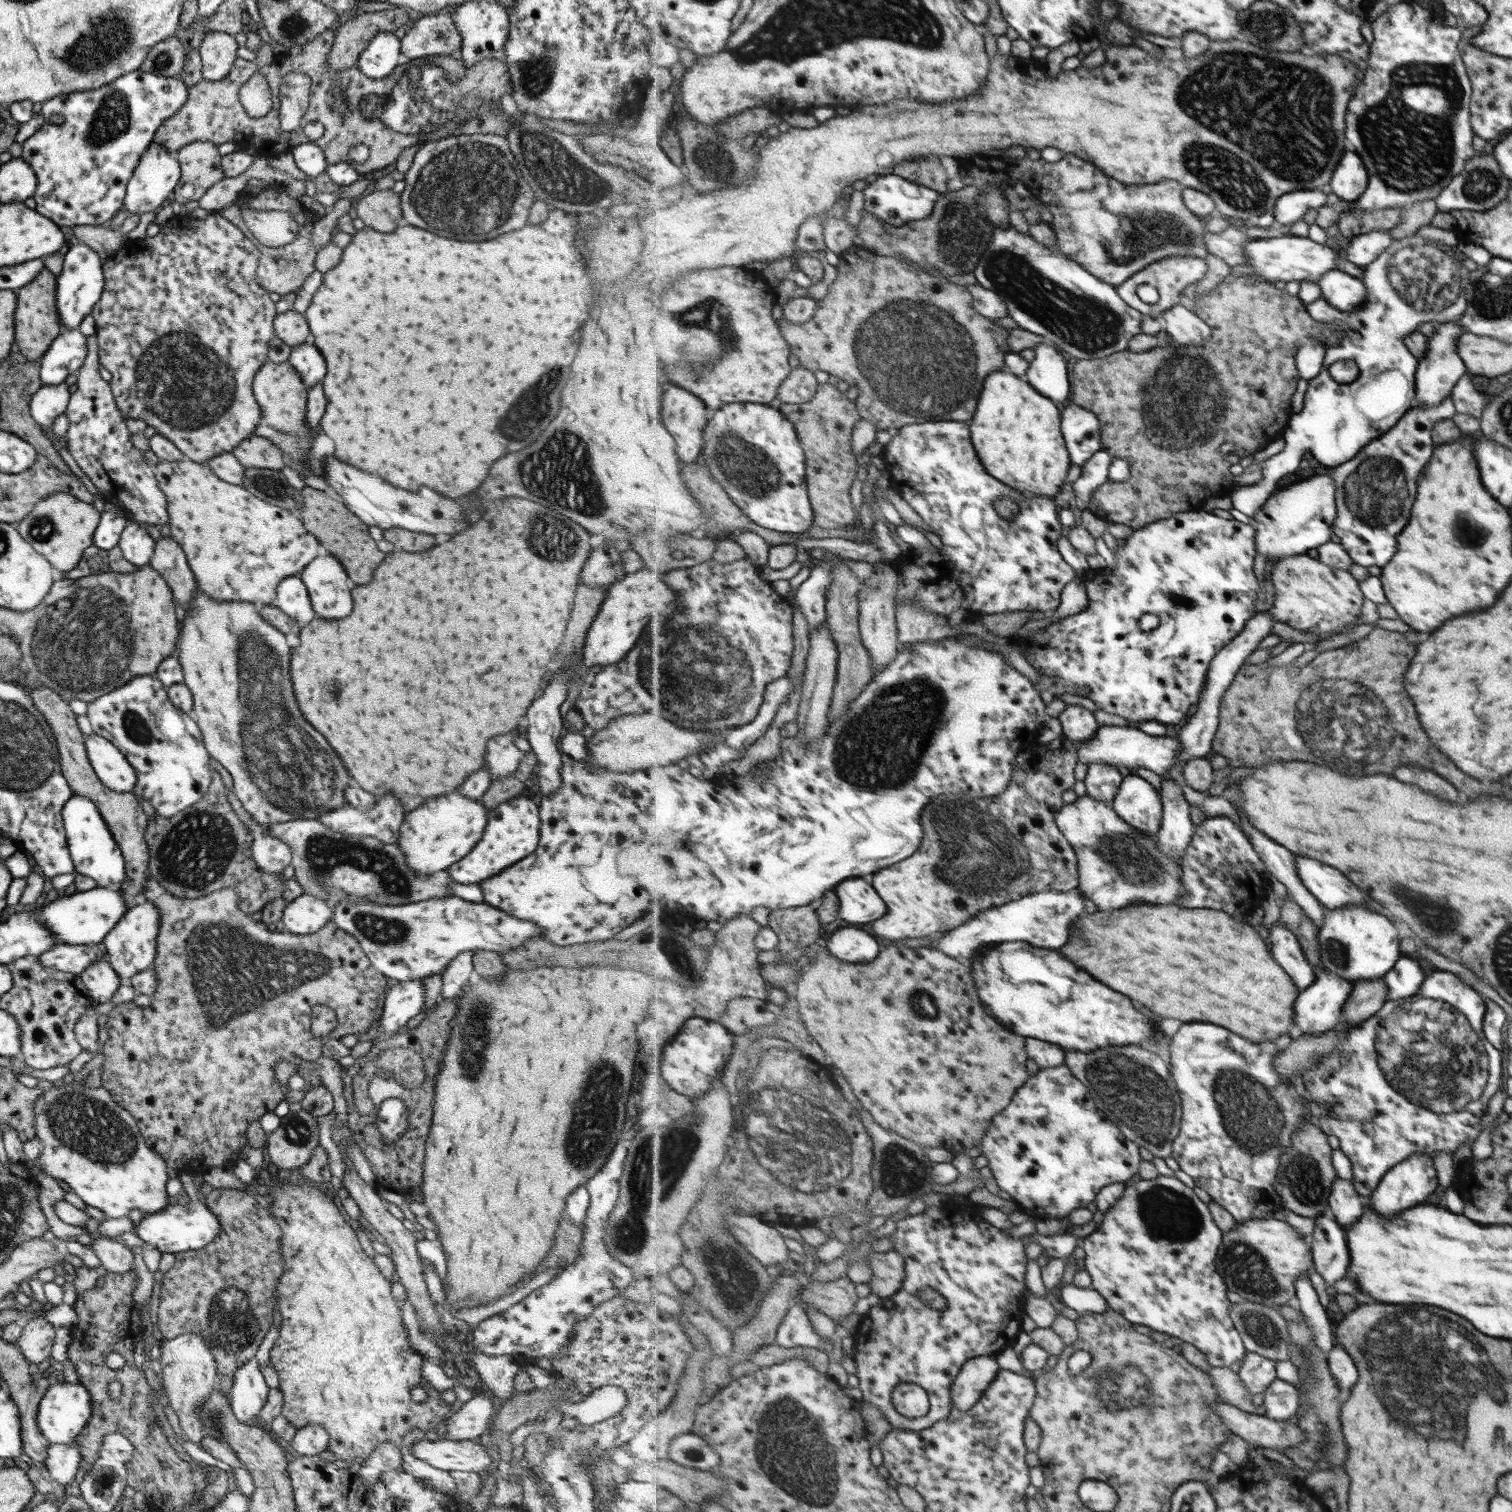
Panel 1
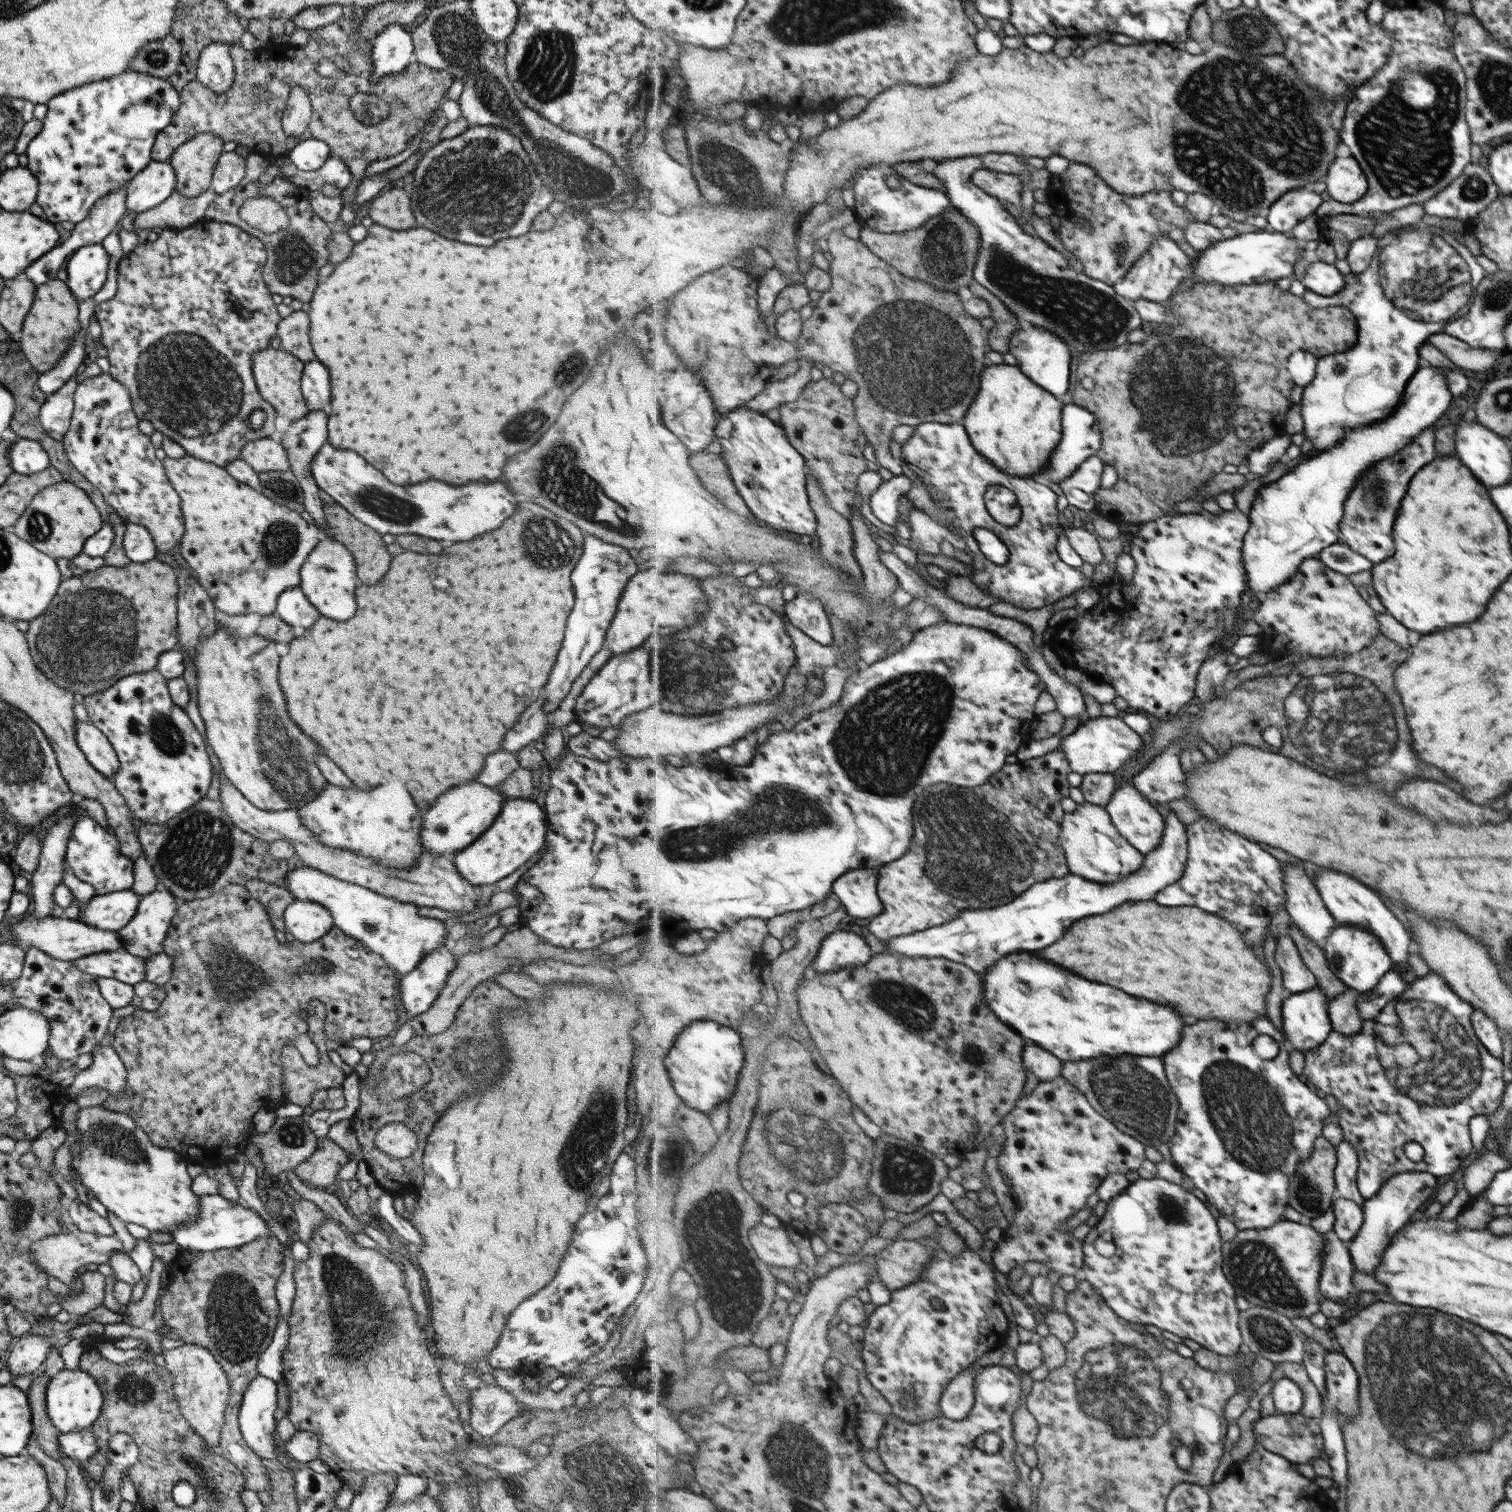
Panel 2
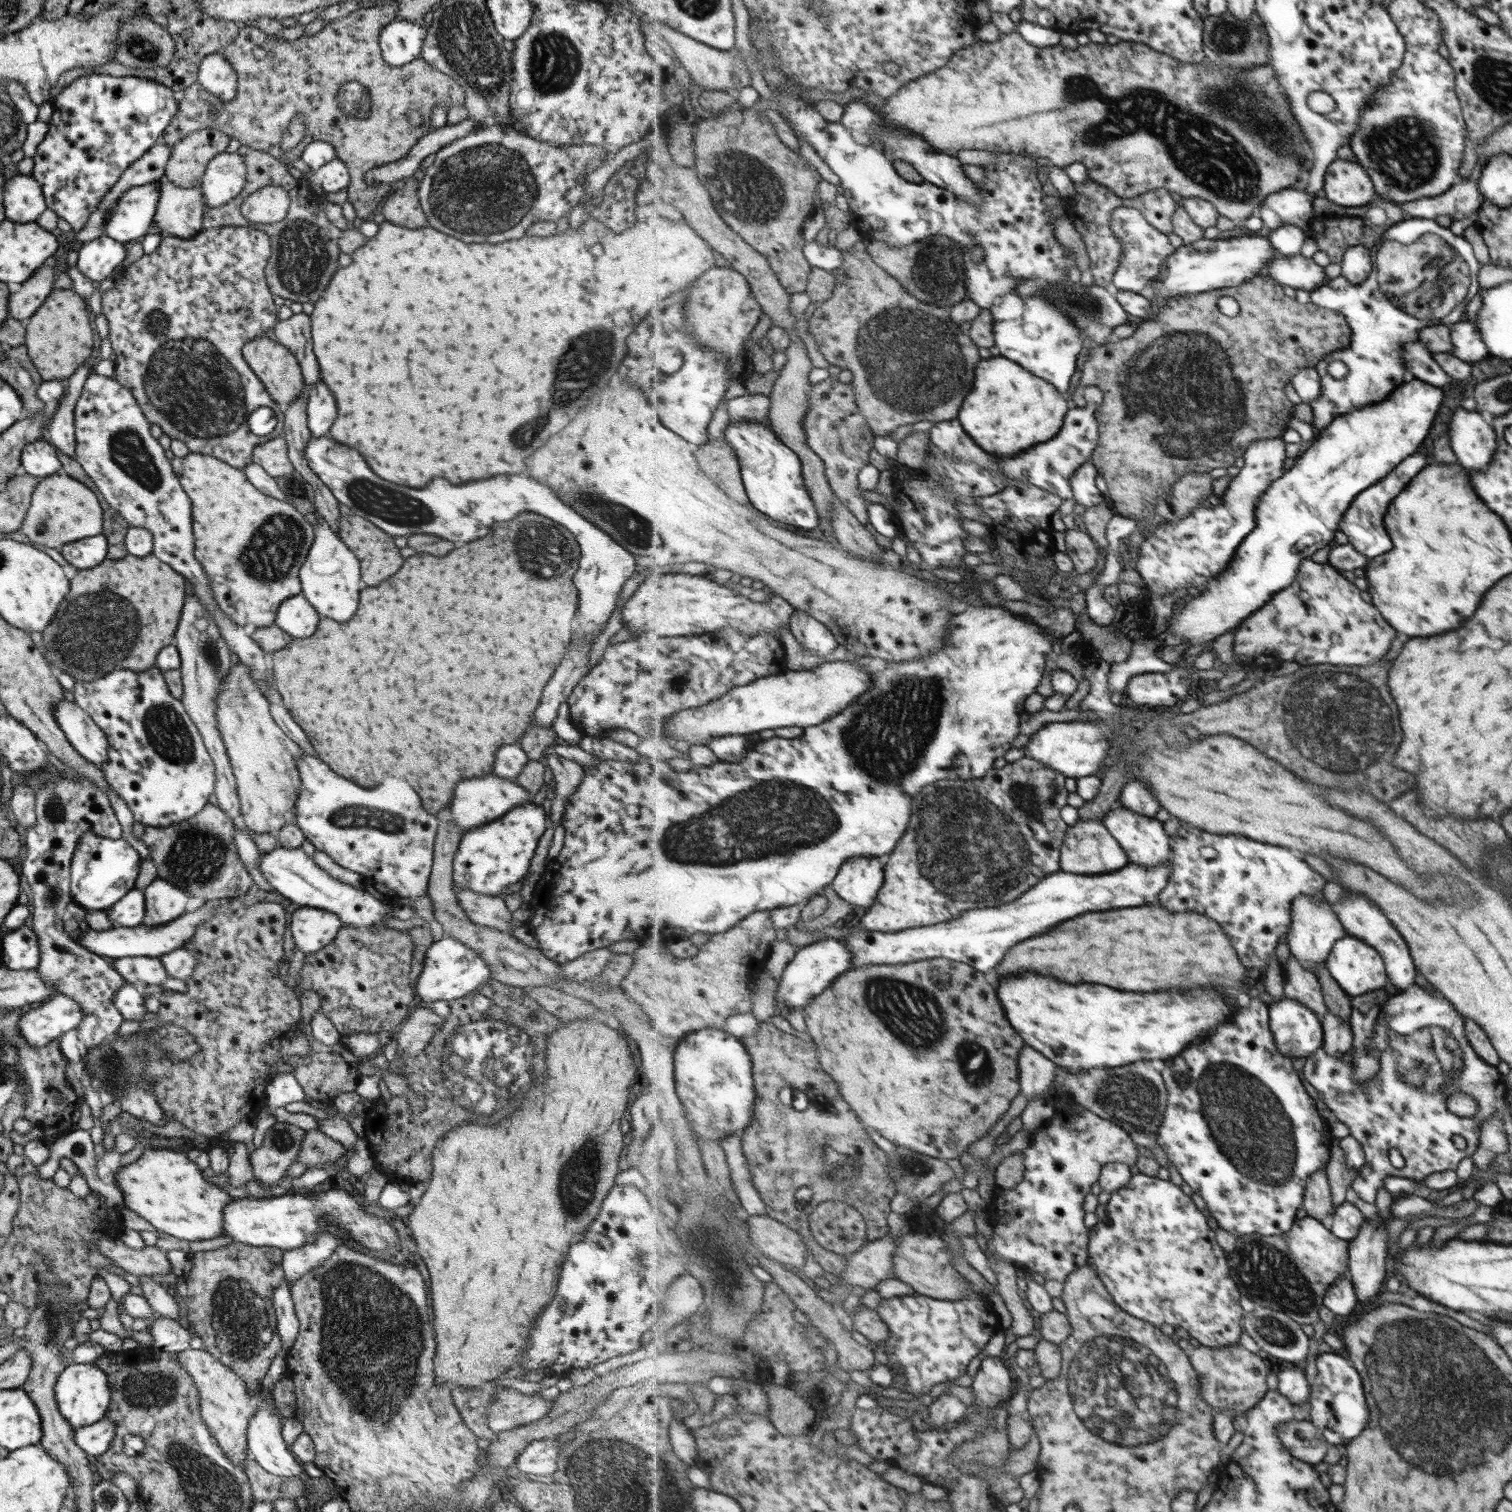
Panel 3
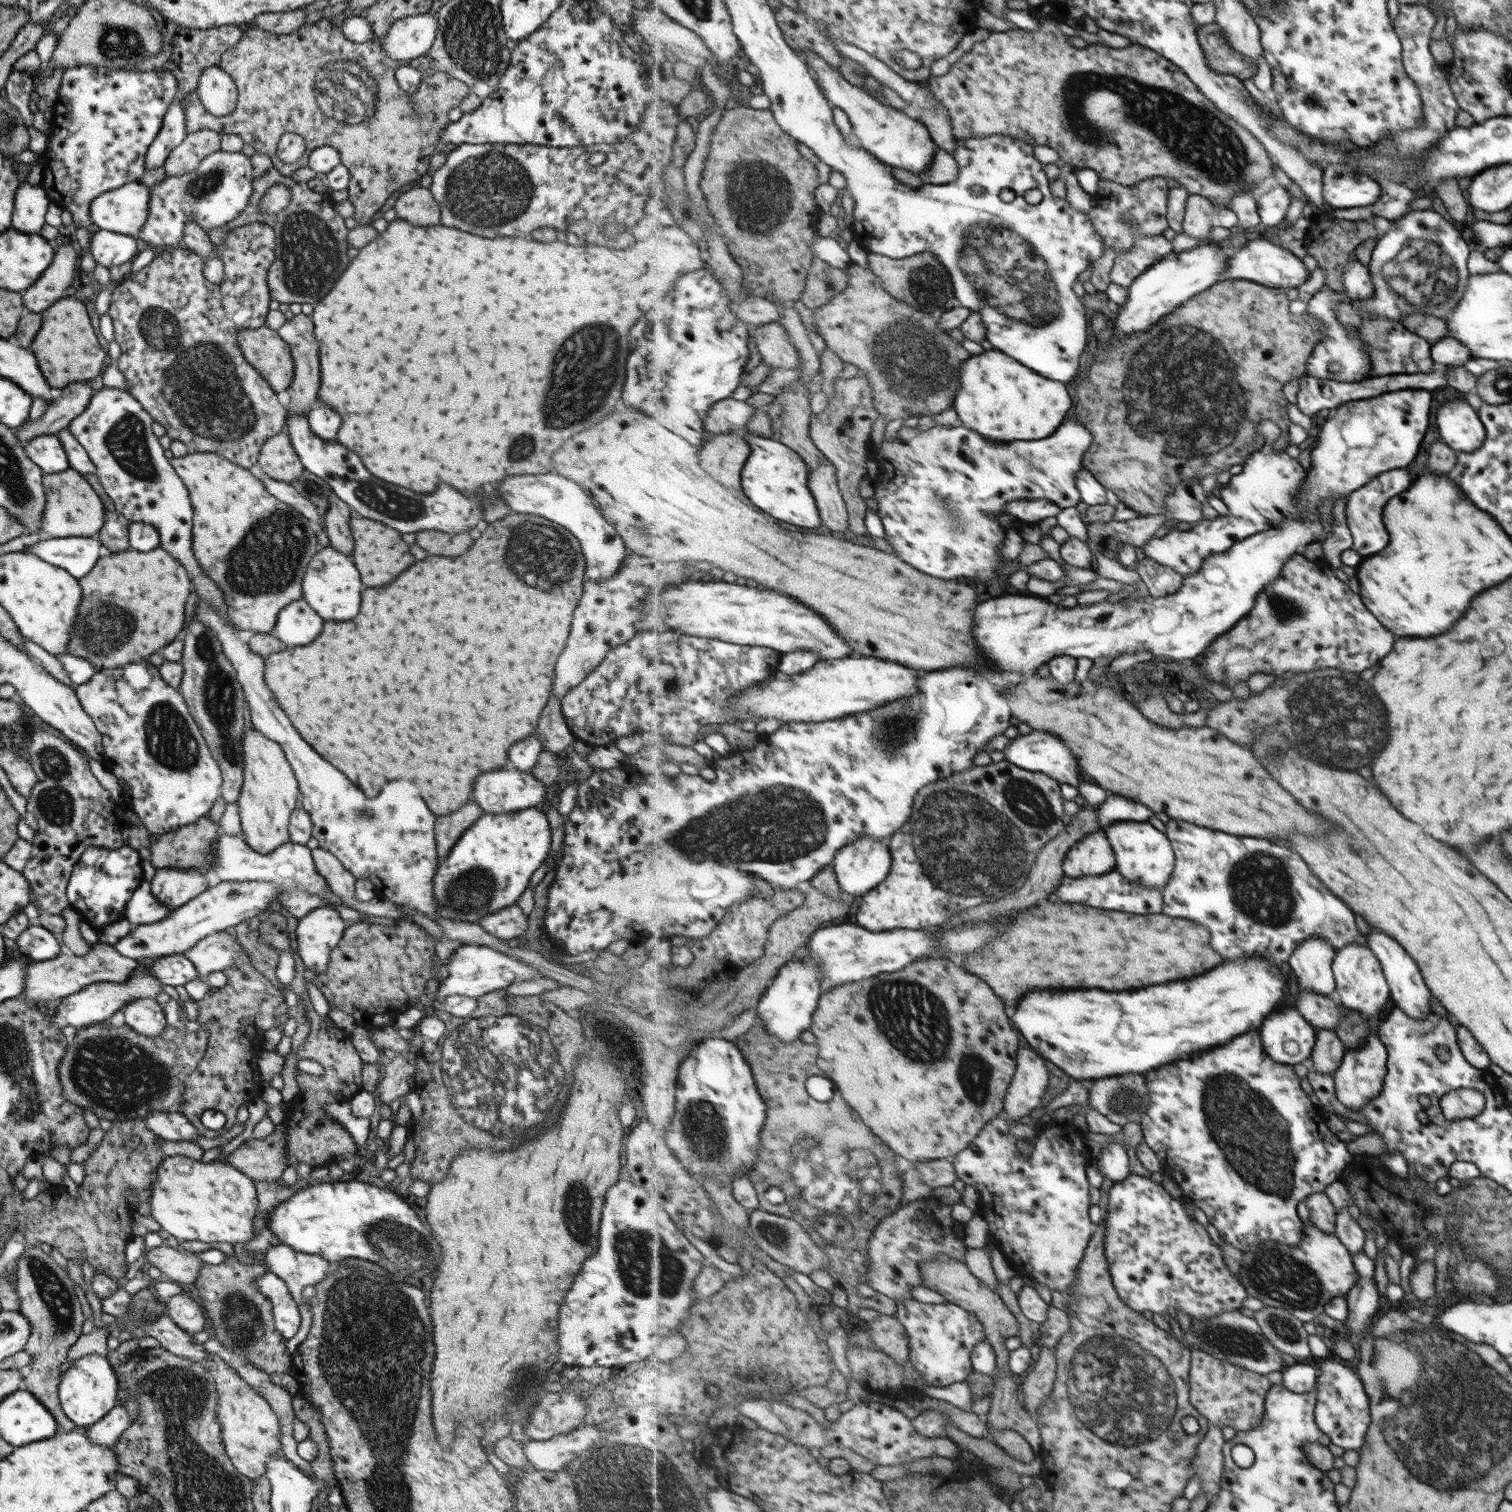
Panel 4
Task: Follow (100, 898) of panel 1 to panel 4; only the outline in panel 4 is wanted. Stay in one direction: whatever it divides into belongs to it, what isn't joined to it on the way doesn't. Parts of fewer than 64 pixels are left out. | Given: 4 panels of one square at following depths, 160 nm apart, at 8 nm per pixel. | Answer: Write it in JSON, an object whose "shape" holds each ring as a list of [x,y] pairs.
{"shape":[[[143,881],[133,892],[132,898],[126,903],[123,918],[132,925],[150,924],[163,920],[174,908],[164,906],[151,893],[151,884]]]}

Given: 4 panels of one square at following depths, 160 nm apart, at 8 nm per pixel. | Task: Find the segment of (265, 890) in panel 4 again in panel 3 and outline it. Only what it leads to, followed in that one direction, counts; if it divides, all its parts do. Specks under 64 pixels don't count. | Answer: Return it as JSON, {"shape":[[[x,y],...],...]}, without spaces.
{"shape":[[[206,901],[196,911],[185,912],[182,916],[170,920],[168,924],[160,926],[144,926],[140,924],[134,928],[118,927],[108,930],[97,931],[86,927],[83,924],[79,929],[79,941],[77,942],[88,952],[93,952],[98,956],[109,956],[112,959],[119,959],[129,956],[147,956],[156,958],[173,950],[183,948],[183,944],[193,935],[200,921],[208,920],[215,913],[213,901]]]}

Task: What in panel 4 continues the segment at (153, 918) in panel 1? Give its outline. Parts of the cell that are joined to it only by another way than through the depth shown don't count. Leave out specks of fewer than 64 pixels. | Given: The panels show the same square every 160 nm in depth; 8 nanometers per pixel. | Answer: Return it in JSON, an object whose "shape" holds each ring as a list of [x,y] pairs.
{"shape":[[[196,868],[156,869],[156,875],[150,884],[152,896],[164,906],[174,909],[180,908],[209,888],[206,877]]]}

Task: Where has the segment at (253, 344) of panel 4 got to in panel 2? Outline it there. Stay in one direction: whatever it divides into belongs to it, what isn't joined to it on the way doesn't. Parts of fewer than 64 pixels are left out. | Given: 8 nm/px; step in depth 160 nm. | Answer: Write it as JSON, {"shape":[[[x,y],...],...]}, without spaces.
{"shape":[[[271,346],[259,350],[252,355],[253,377],[258,387],[258,393],[264,401],[269,402],[277,416],[284,416],[290,420],[302,419],[309,413],[308,405],[301,391],[301,376],[305,363],[297,356],[284,349],[273,349]]]}

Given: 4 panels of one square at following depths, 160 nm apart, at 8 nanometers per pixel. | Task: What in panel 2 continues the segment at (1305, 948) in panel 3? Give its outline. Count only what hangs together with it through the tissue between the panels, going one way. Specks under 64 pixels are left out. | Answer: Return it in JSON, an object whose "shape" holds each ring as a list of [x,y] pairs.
{"shape":[[[1298,860],[1298,862],[1285,862],[1284,866],[1286,881],[1288,881],[1288,900],[1286,906],[1289,914],[1293,918],[1292,923],[1300,925],[1300,928],[1303,928],[1303,931],[1309,937],[1312,937],[1312,940],[1315,940],[1320,948],[1323,948],[1329,932],[1334,930],[1338,922],[1328,912],[1326,905],[1322,902],[1322,897],[1316,889],[1315,882],[1312,882],[1312,878],[1308,876],[1308,872],[1306,872],[1308,864],[1304,866],[1304,862]]]}

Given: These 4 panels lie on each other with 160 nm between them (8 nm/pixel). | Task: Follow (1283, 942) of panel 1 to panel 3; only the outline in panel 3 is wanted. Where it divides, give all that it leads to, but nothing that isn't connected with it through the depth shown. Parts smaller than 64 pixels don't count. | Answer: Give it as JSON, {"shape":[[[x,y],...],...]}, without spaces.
{"shape":[[[1292,953],[1289,961],[1286,965],[1287,969],[1287,997],[1291,999],[1301,1000],[1303,1003],[1306,1003],[1310,1008],[1313,1008],[1317,1012],[1317,1016],[1320,1016],[1320,1020],[1322,1020],[1321,1016],[1327,1014],[1327,1005],[1326,998],[1324,998],[1322,993],[1322,985],[1318,981],[1318,977],[1316,973],[1310,969],[1307,969],[1301,962],[1301,960]]]}

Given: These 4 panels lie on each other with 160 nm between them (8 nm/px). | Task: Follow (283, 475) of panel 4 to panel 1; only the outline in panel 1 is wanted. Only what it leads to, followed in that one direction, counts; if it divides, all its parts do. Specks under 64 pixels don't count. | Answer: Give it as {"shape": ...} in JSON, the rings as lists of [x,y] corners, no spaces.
{"shape":[[[261,436],[245,438],[231,452],[246,468],[261,468],[280,471],[285,465],[284,452],[270,439]]]}

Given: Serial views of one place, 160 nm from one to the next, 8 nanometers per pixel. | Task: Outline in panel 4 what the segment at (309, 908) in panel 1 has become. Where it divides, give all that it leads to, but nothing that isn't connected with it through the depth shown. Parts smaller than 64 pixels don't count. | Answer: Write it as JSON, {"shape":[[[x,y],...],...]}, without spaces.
{"shape":[[[330,905],[318,907],[300,918],[296,942],[303,964],[316,973],[325,972],[329,954],[336,948],[348,925]]]}

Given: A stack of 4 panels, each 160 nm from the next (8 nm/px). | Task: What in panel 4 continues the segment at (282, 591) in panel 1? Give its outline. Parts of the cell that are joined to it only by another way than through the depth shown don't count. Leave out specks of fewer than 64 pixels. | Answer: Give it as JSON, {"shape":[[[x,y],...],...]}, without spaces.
{"shape":[[[302,596],[287,604],[277,616],[274,628],[269,632],[288,646],[306,646],[322,632],[322,618]]]}

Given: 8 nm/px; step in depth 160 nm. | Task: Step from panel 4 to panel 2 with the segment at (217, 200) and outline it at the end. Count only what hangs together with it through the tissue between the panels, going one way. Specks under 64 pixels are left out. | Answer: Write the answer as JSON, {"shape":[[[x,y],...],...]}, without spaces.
{"shape":[[[234,151],[223,152],[216,163],[210,189],[219,195],[234,188],[244,178],[246,161]]]}

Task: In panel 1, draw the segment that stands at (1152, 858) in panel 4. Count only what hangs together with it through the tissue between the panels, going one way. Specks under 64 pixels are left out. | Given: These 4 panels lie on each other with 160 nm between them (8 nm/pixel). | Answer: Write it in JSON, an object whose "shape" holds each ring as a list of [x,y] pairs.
{"shape":[[[1142,776],[1125,778],[1113,807],[1124,820],[1150,837],[1158,836],[1164,823],[1165,804],[1157,783],[1148,782]]]}

